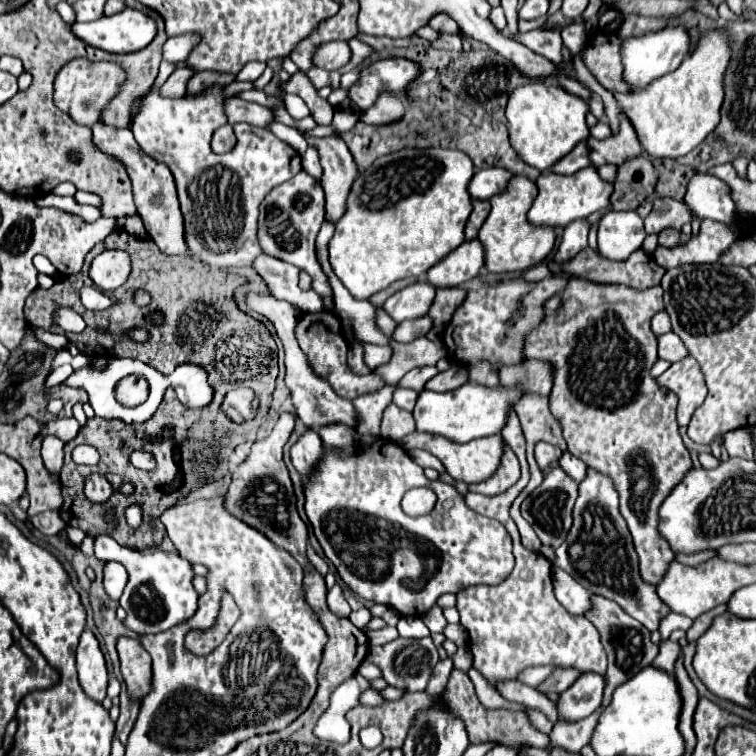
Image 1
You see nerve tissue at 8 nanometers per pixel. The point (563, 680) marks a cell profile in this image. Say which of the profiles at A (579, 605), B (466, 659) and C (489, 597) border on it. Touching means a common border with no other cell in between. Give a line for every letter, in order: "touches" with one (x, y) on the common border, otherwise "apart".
A: apart
B: apart
C: touches (571, 667)

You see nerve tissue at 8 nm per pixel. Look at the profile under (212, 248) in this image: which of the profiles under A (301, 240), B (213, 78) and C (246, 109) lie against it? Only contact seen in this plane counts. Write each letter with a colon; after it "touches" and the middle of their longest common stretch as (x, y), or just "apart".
A: touches (260, 204)
B: touches (204, 89)
C: touches (249, 124)

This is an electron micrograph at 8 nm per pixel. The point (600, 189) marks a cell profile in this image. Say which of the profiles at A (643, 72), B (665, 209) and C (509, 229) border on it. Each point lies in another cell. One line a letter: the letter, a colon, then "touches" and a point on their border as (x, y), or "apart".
A: apart
B: apart
C: touches (530, 208)

